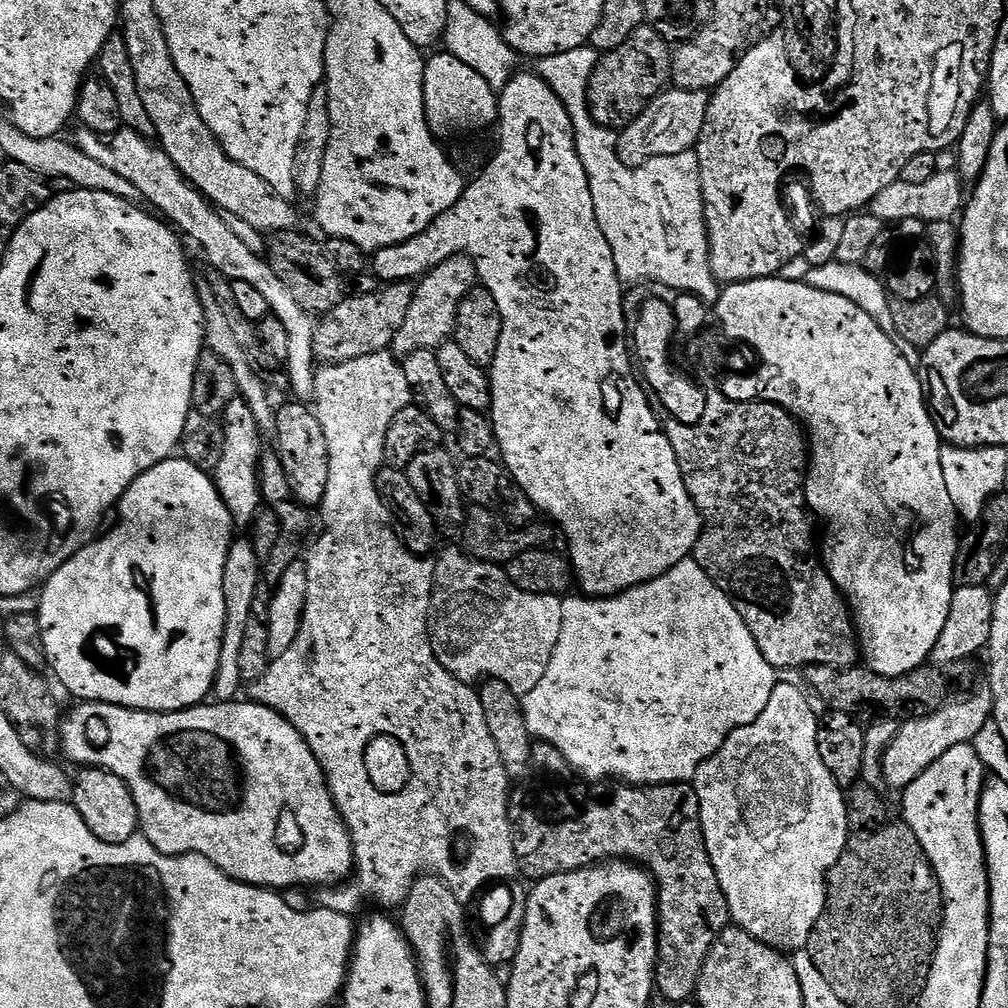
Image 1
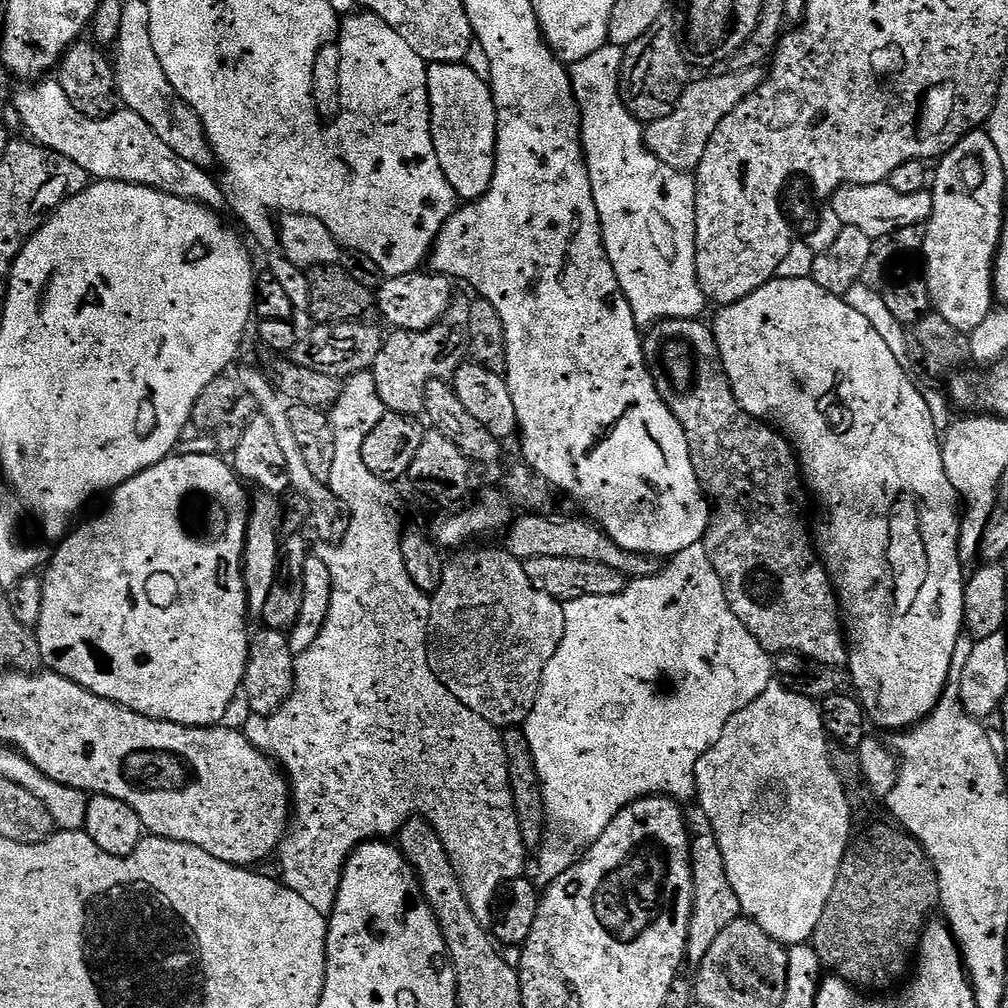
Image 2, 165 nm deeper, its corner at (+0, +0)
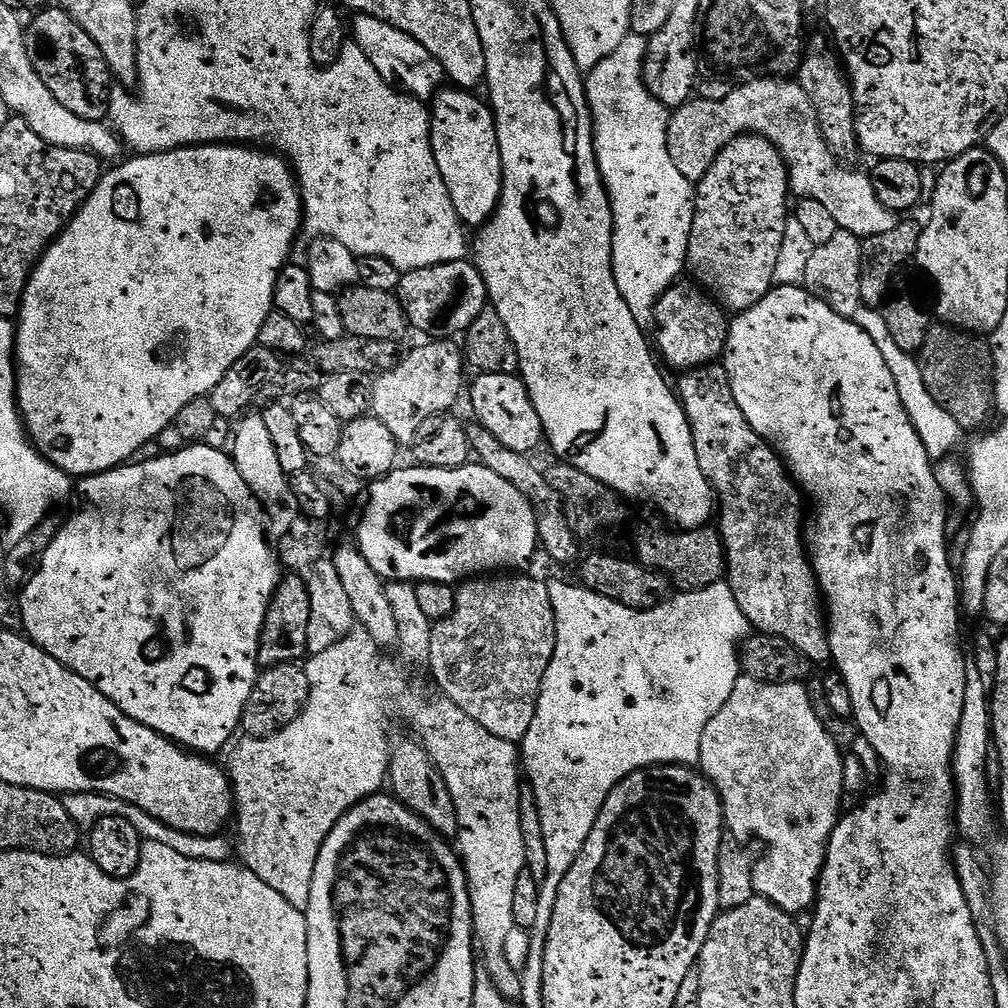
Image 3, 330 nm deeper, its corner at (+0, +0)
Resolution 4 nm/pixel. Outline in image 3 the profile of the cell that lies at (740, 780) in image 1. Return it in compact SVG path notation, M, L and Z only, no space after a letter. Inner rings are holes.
M740 675L734 686L734 694L730 694L726 706L722 706L722 710L718 710L718 714L714 714L714 718L710 718L710 722L702 734L699 762L699 767L715 785L720 794L720 800L724 803L724 822L730 835L738 838L738 842L742 845L748 846L751 845L751 840L757 840L764 847L764 853L758 856L752 865L756 895L764 896L782 910L793 914L801 914L800 912L804 911L807 913L816 903L816 889L820 882L820 871L824 868L824 855L828 849L832 831L836 828L836 822L842 815L840 799L845 799L846 796L844 790L844 756L841 745L834 743L832 735L822 726L822 722L812 705L809 689L806 690L804 687L803 683L767 684L761 680L755 680L750 675Z

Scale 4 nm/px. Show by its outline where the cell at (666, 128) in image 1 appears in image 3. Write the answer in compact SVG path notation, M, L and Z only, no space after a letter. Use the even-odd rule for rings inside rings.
M792 78L768 79L772 80L752 80L741 88L740 85L733 87L732 92L721 100L693 98L671 113L668 149L682 178L698 182L706 170L710 170L720 151L739 136L765 136L784 156L791 195L822 202L822 206L830 209L841 232L863 238L894 230L897 213L882 204L874 192L871 175L867 171L851 172L840 157L829 150L816 120L814 106L810 98L806 98L806 90Z

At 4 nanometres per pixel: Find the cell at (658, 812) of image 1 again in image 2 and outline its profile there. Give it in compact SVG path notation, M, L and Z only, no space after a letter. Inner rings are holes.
M698 806L689 807L686 812L688 835L692 837L692 885L694 886L694 902L688 927L688 953L686 960L695 966L706 958L710 946L730 922L741 919L738 894L734 894L734 886L730 886L730 878L726 878L726 862L722 862L722 850L716 841L714 826L710 826L710 818L706 818L706 810Z

